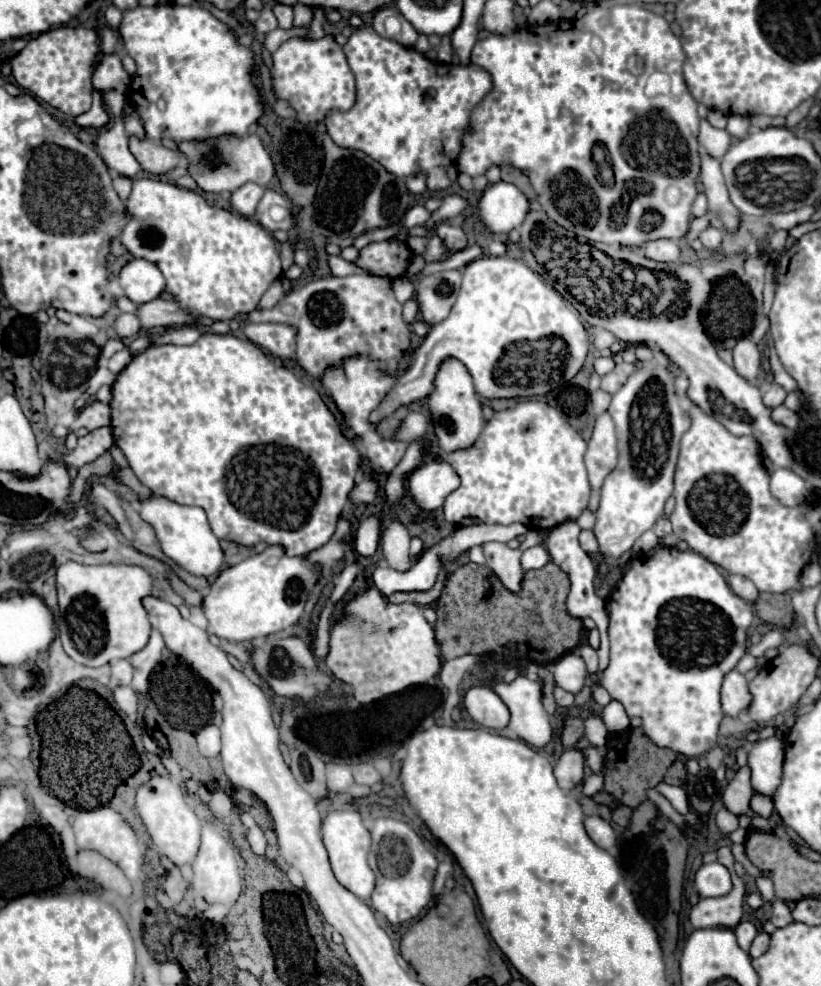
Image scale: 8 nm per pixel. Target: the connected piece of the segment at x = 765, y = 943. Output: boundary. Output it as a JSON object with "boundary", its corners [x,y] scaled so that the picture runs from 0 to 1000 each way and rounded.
{"boundary":[[[924,945],[924,947],[920,949],[920,953],[917,953],[917,957],[915,957],[912,968],[915,968],[915,972],[922,972],[922,970],[927,970],[934,961],[937,961],[937,947],[934,947],[934,945]]]}

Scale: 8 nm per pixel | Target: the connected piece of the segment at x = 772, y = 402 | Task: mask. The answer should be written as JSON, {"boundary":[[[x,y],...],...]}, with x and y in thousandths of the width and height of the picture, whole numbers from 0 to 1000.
{"boundary":[[[942,387],[942,389],[937,391],[937,396],[934,396],[934,400],[929,402],[929,408],[932,408],[934,412],[944,414],[944,412],[954,410],[956,402],[959,402],[959,398],[954,396],[954,391],[949,391],[949,389],[944,389],[944,387]]]}

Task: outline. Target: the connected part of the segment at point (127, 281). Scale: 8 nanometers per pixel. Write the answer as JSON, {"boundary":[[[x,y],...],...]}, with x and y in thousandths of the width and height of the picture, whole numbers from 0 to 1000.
{"boundary":[[[162,262],[160,266],[155,266],[147,272],[143,286],[147,288],[152,300],[160,302],[164,308],[181,306],[201,294],[201,284],[194,272],[172,262]]]}

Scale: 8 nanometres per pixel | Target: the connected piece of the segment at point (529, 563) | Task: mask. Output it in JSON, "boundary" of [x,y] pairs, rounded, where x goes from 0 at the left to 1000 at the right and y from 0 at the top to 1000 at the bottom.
{"boundary":[[[649,554],[649,556],[642,556],[637,562],[635,562],[635,574],[639,578],[657,578],[661,576],[666,570],[669,570],[669,560],[664,558],[664,554]]]}

